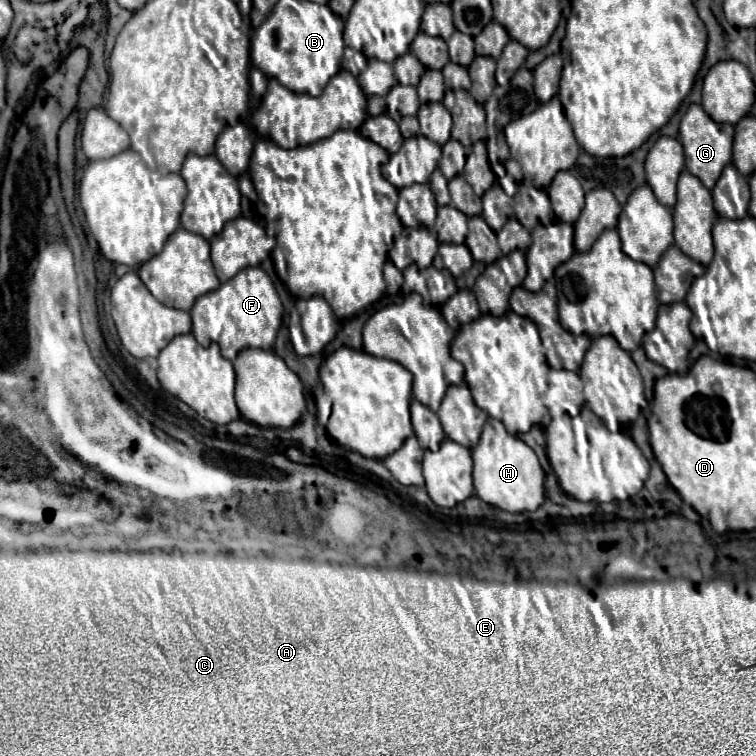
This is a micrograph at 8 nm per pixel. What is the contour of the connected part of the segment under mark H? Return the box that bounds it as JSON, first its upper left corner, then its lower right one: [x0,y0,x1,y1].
[471,419,545,513]

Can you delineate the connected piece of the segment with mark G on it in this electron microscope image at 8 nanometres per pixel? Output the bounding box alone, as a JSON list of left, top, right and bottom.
[679,105,733,189]

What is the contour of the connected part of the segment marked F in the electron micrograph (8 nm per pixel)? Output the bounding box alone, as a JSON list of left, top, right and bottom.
[191,267,283,361]

